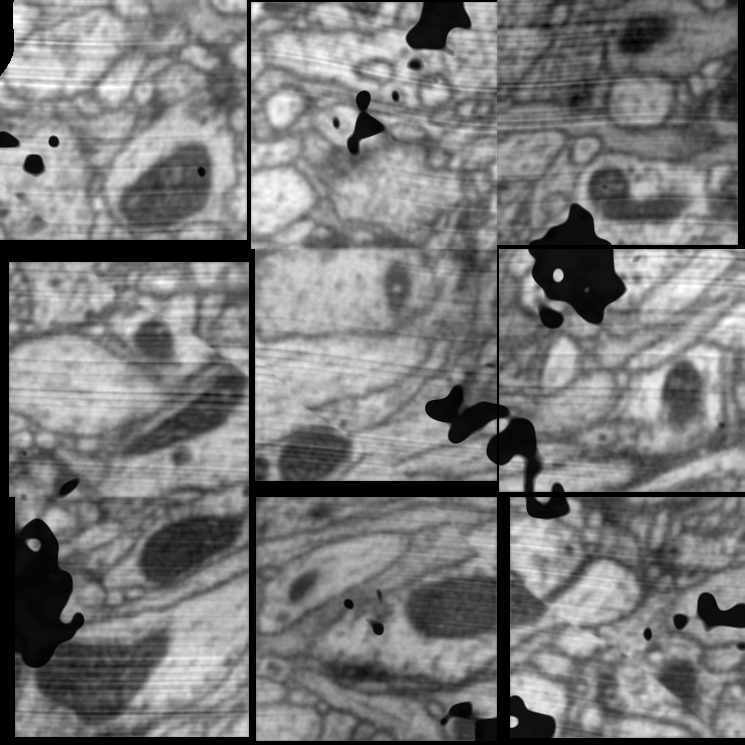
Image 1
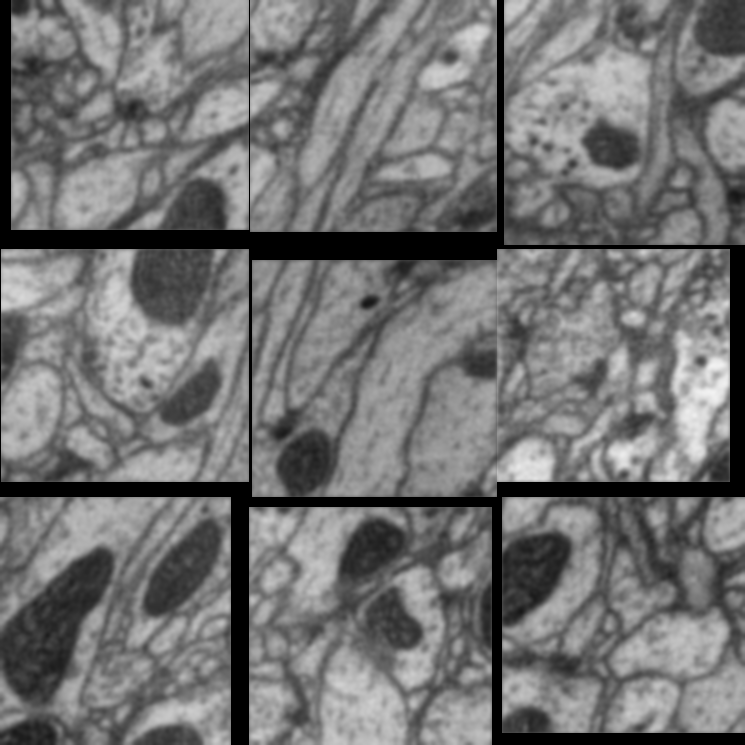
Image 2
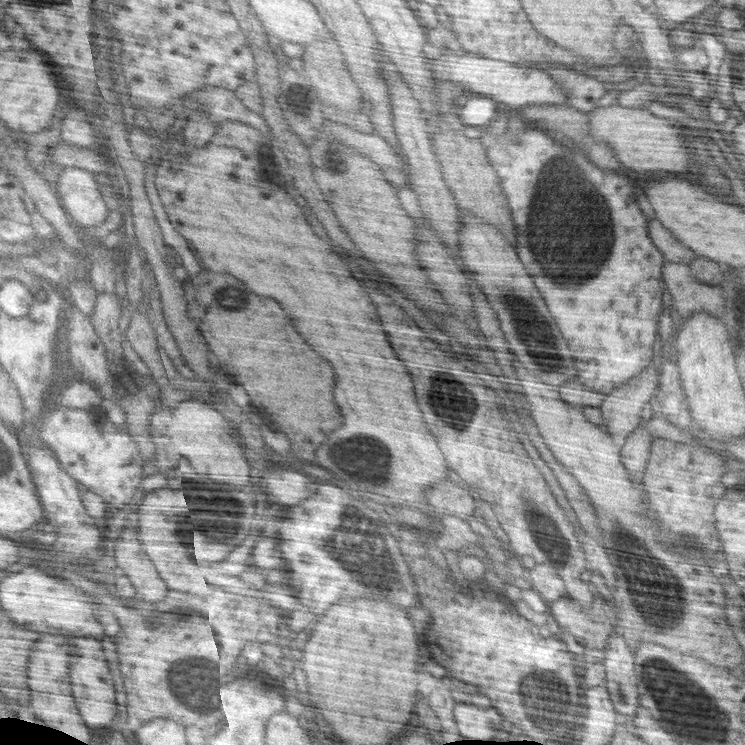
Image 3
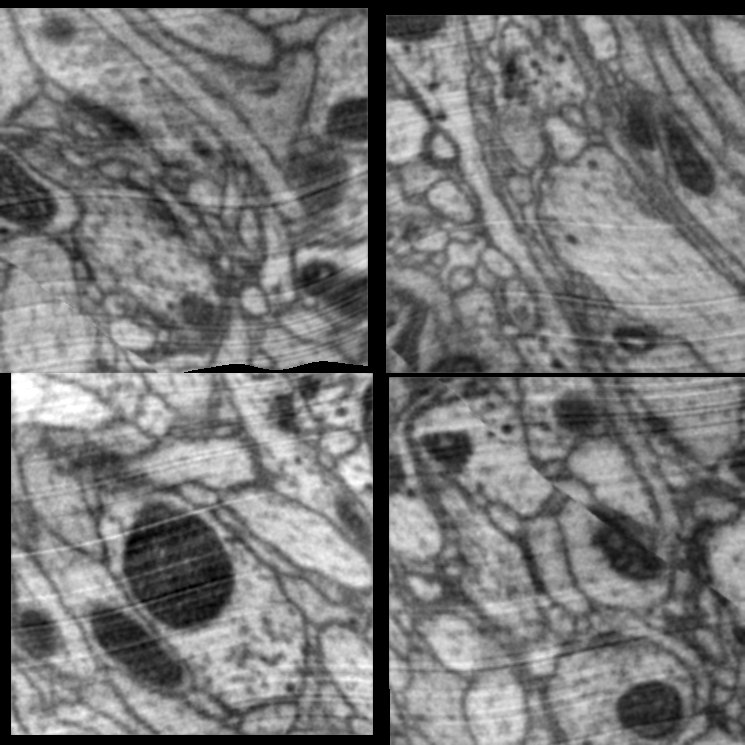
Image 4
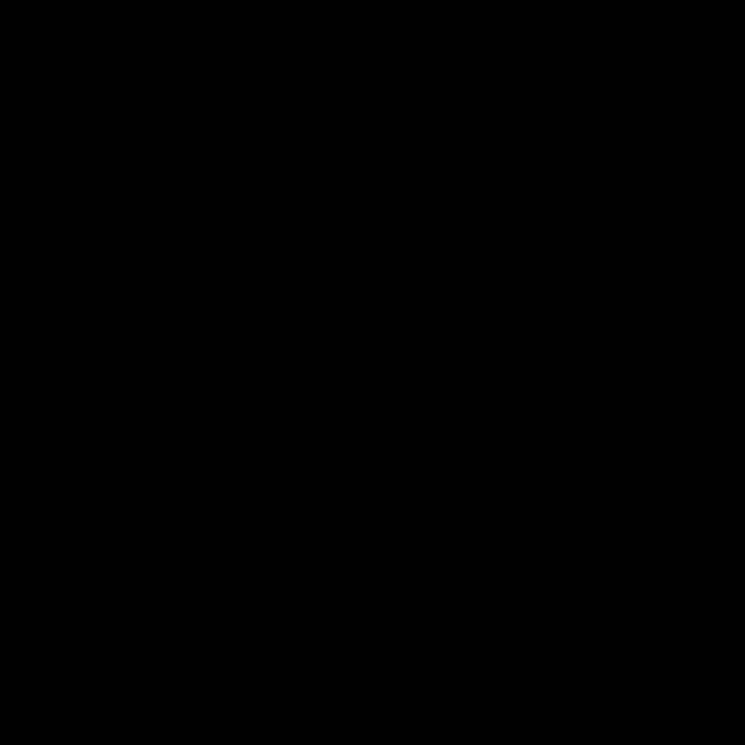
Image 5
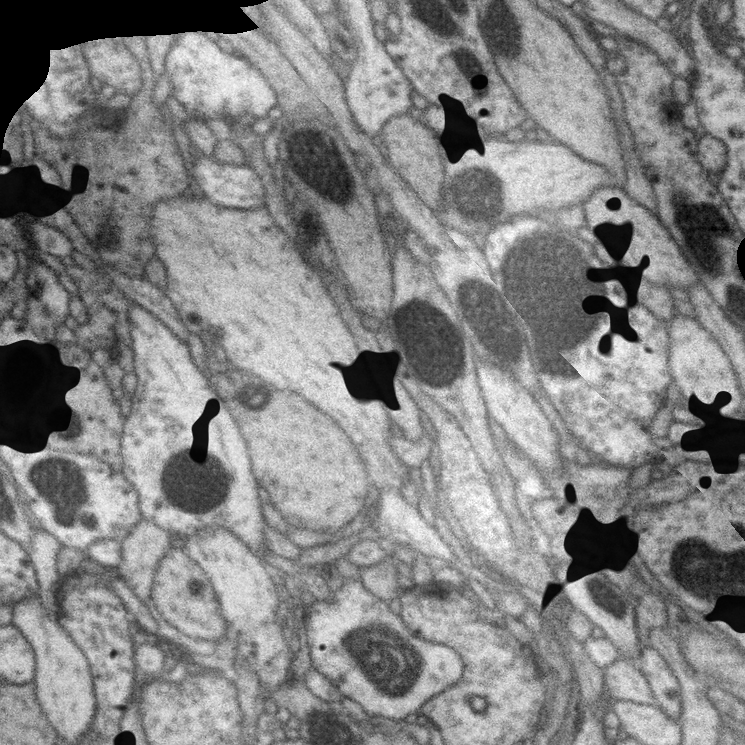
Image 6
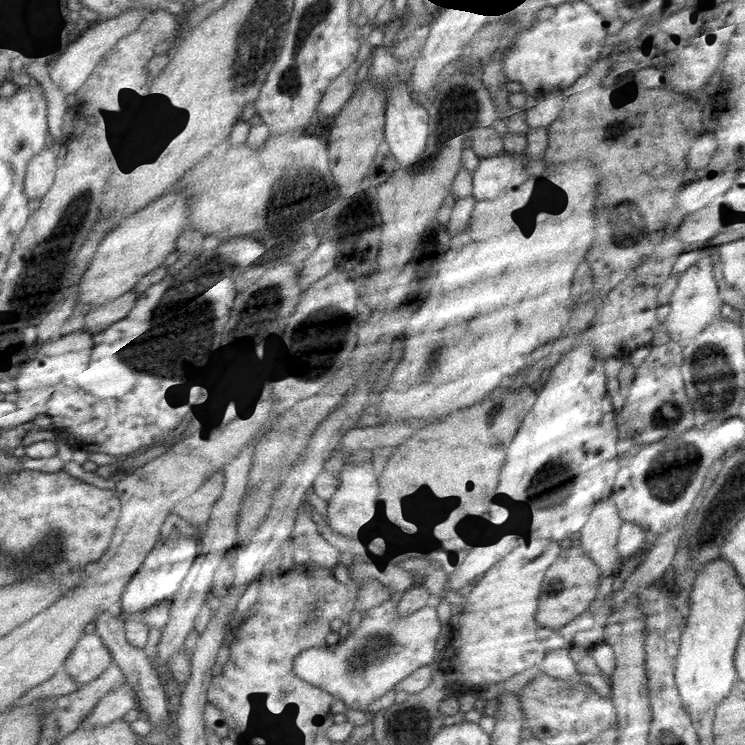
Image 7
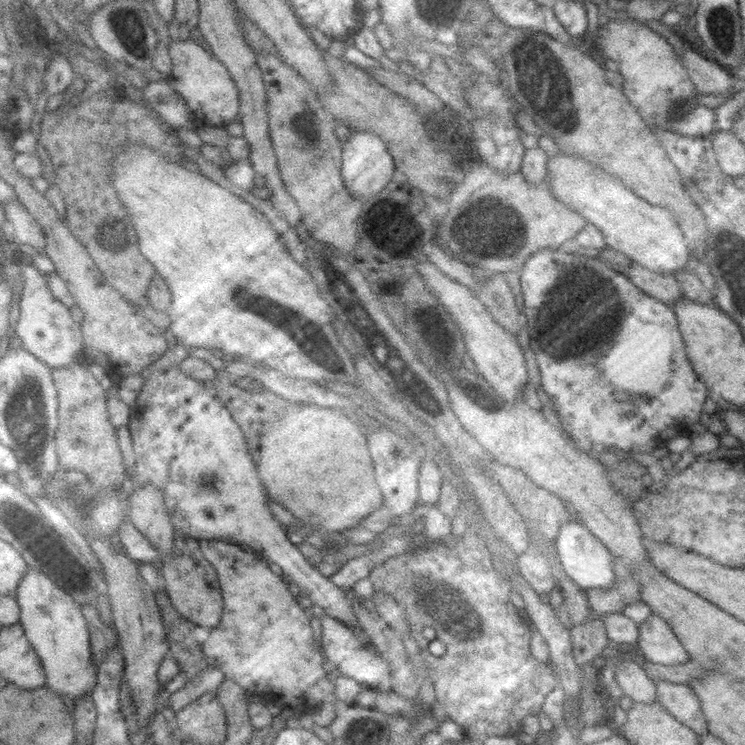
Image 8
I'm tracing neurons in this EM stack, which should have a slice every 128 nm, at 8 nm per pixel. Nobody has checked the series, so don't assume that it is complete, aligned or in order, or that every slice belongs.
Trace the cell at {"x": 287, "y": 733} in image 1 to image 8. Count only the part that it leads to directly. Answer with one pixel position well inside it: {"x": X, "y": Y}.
{"x": 718, "y": 354}

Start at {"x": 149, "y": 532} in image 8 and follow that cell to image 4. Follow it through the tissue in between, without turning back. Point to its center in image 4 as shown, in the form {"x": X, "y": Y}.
{"x": 550, "y": 557}

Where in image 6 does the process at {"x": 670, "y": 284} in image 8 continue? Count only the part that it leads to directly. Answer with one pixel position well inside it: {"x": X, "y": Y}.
{"x": 656, "y": 299}

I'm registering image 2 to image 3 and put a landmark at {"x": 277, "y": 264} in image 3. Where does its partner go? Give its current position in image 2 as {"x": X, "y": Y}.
{"x": 445, "y": 330}

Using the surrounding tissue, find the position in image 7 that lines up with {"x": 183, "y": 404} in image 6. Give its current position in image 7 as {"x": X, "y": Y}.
{"x": 559, "y": 408}

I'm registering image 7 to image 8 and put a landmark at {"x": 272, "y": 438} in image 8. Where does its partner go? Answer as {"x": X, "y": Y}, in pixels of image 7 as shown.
{"x": 488, "y": 457}

